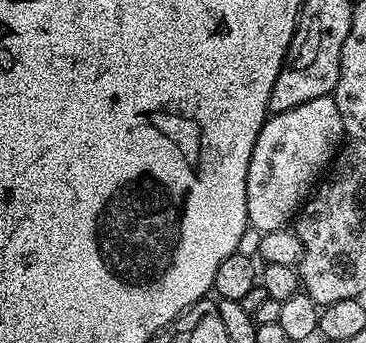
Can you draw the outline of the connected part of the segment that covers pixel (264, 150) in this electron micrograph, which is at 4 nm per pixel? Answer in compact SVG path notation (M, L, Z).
M333 95L314 98L296 106L292 110L273 113L262 124L248 162L248 224L258 234L285 229L297 217L301 207L313 193L316 185L323 179L333 159L344 144L344 129L340 110Z

